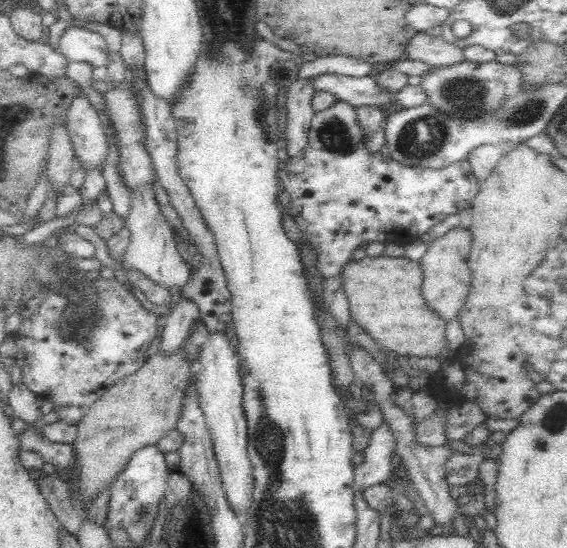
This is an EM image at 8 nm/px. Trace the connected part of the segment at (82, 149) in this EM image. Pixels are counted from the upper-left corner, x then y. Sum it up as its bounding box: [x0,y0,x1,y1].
[65,88,106,171]

